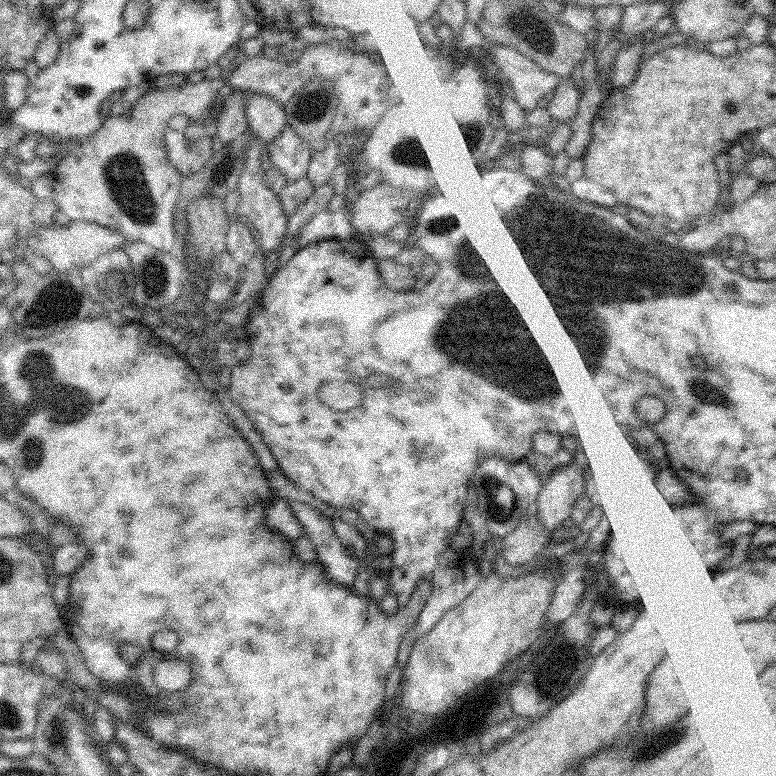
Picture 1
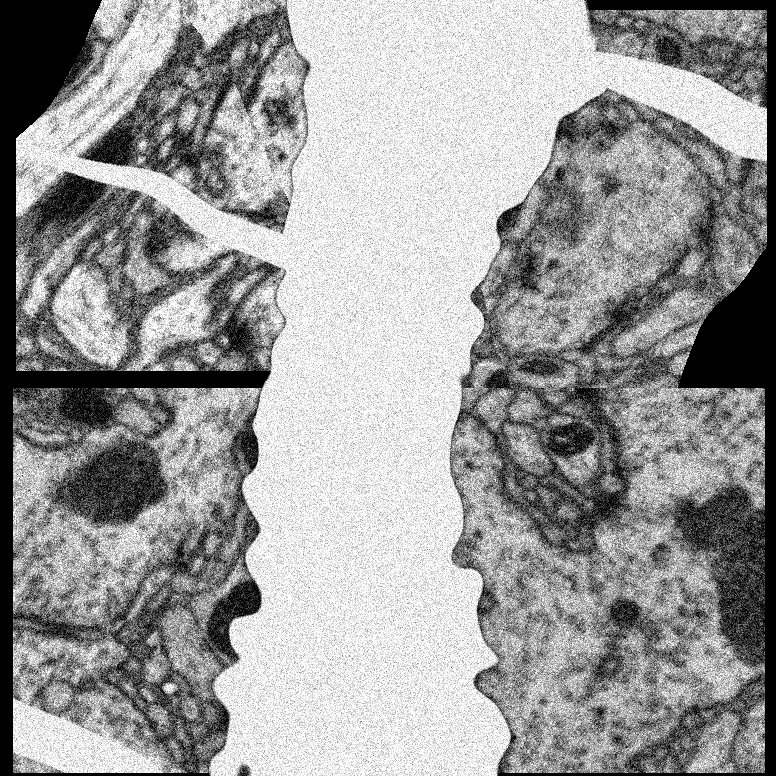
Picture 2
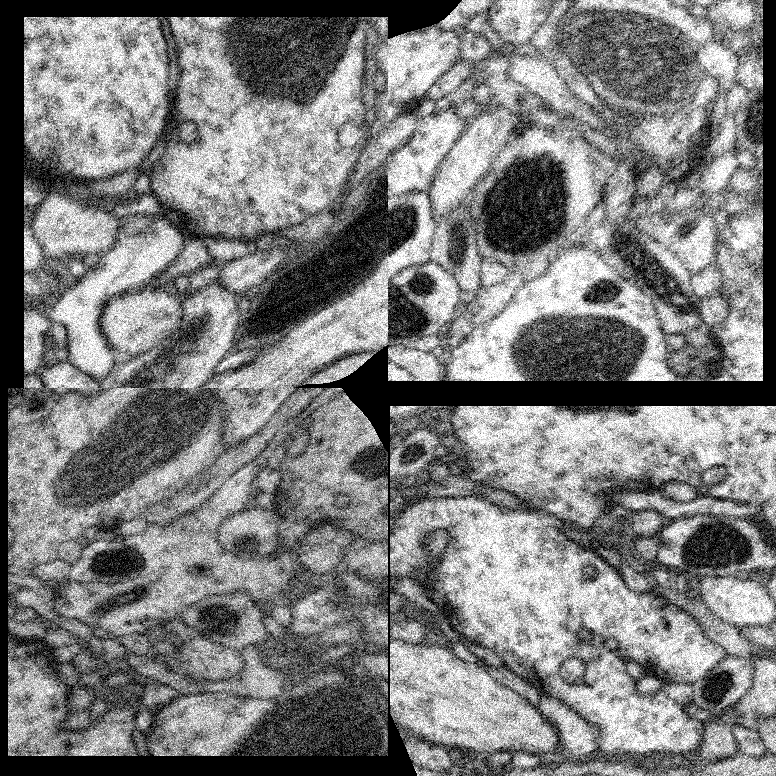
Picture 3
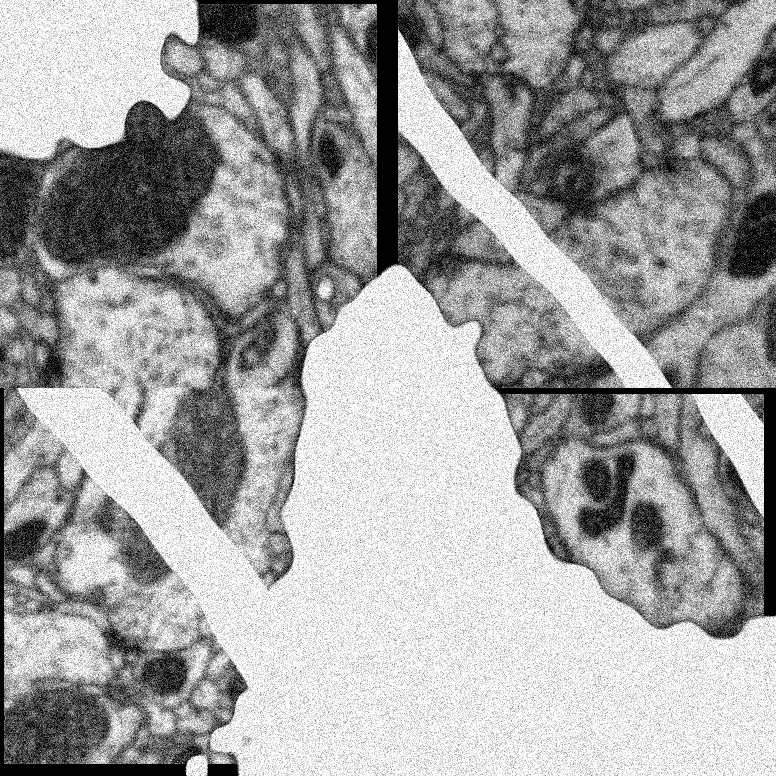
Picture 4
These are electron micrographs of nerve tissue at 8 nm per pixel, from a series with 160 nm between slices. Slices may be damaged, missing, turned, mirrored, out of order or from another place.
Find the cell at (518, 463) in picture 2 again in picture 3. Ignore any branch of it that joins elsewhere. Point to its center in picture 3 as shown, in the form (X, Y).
(747, 602)

